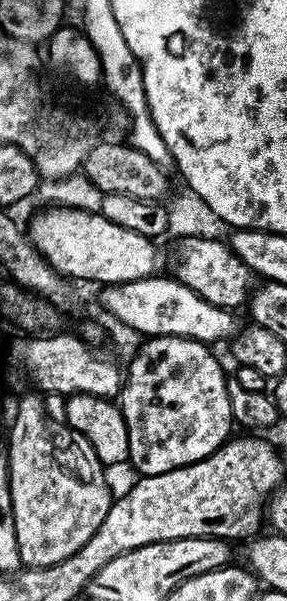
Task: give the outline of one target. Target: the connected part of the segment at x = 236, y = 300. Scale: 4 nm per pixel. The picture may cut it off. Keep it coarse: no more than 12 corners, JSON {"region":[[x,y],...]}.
{"region":[[225,240],[177,245],[176,279],[238,311],[255,274]]}

